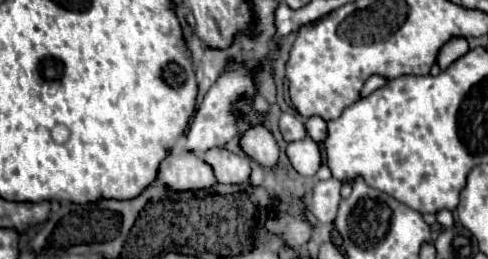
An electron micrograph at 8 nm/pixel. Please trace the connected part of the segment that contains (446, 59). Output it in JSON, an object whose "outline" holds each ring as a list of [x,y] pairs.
{"outline":[[[455,37],[455,39],[449,39],[441,51],[439,51],[439,57],[437,57],[437,63],[441,69],[447,69],[453,61],[457,61],[459,57],[463,57],[465,53],[469,51],[469,45],[463,37]]]}

